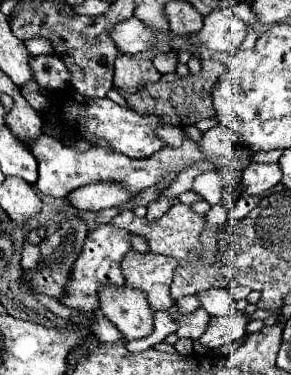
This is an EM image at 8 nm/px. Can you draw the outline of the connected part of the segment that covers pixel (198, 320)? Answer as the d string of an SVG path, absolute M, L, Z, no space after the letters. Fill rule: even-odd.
M170 307L168 309L168 315L178 323L178 331L176 335L178 337L190 337L190 339L198 339L204 331L206 331L206 325L210 323L210 315L206 309L196 309L192 313L180 313L178 307ZM188 333L194 333L194 335L188 335Z

